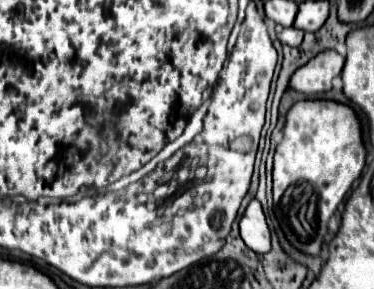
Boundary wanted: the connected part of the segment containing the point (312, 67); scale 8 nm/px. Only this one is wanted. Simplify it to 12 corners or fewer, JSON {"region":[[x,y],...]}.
{"region":[[321,52],[289,86],[299,94],[323,94],[341,74],[345,58]]}

